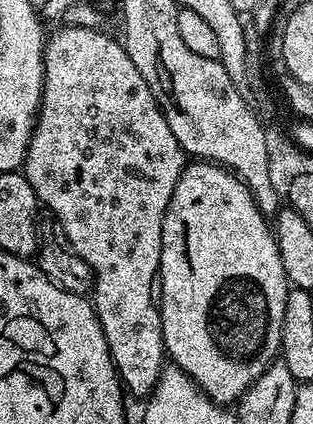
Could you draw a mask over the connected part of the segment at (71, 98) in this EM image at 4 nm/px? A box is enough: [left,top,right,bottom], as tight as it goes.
[23,25,187,396]

